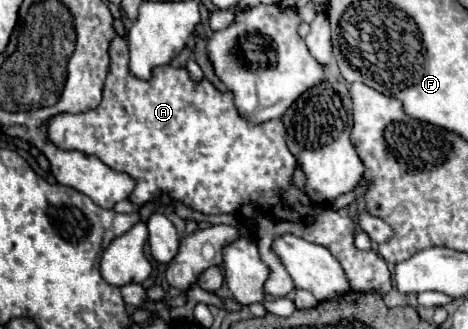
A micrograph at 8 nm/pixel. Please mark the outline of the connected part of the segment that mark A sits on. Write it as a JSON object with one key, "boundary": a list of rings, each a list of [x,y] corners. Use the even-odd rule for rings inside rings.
{"boundary":[[[116,36],[110,42],[110,70],[104,84],[104,96],[96,110],[82,112],[82,114],[58,114],[48,124],[50,140],[64,150],[80,150],[84,154],[94,154],[106,166],[126,172],[136,180],[136,188],[132,190],[130,202],[142,206],[154,200],[160,194],[170,196],[192,210],[202,214],[236,214],[254,230],[258,250],[262,260],[270,266],[270,278],[264,284],[266,294],[272,296],[286,296],[294,290],[292,278],[288,276],[284,264],[276,252],[272,252],[272,244],[276,236],[282,234],[296,234],[304,236],[314,244],[320,244],[332,252],[332,256],[342,264],[350,288],[354,292],[376,292],[380,296],[390,292],[390,270],[384,260],[372,250],[358,250],[354,246],[354,220],[348,214],[348,208],[334,210],[330,204],[316,204],[304,188],[294,186],[292,174],[296,170],[296,158],[288,152],[288,144],[284,140],[284,122],[282,120],[268,120],[262,124],[250,124],[244,120],[234,106],[232,92],[220,92],[210,80],[192,80],[186,68],[172,68],[162,66],[154,70],[152,80],[142,82],[128,72],[128,46],[122,36]],[[272,204],[282,204],[284,216],[278,218],[272,214]]]}

